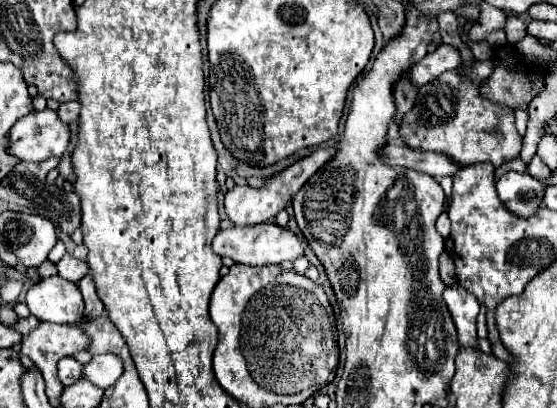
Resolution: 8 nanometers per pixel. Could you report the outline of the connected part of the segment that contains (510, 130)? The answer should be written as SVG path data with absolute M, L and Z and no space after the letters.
M457 70L443 72L437 80L419 88L417 106L405 114L399 134L407 148L445 154L461 168L479 162L491 162L499 168L503 162L517 158L523 144L515 128L513 110L481 98L479 86L461 78Z

